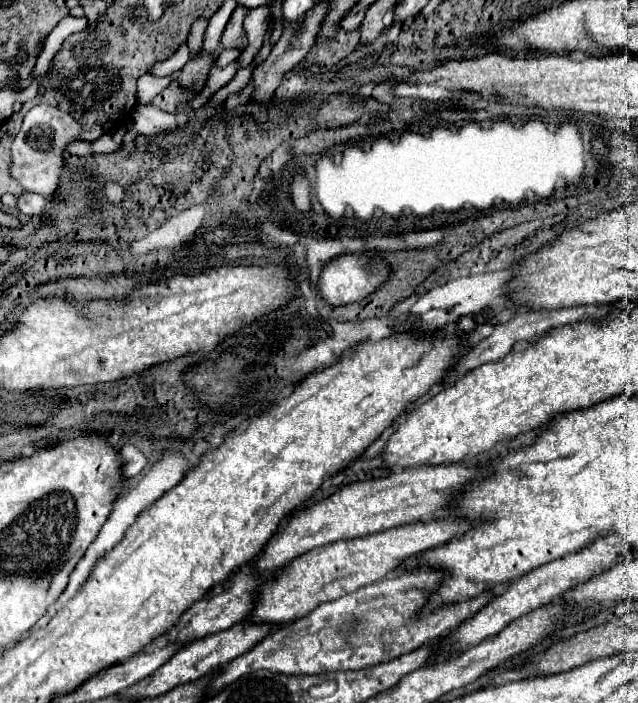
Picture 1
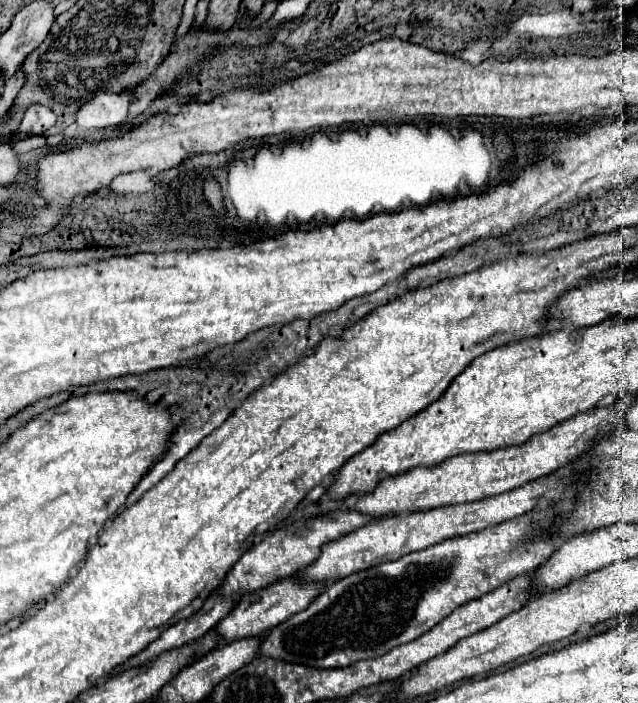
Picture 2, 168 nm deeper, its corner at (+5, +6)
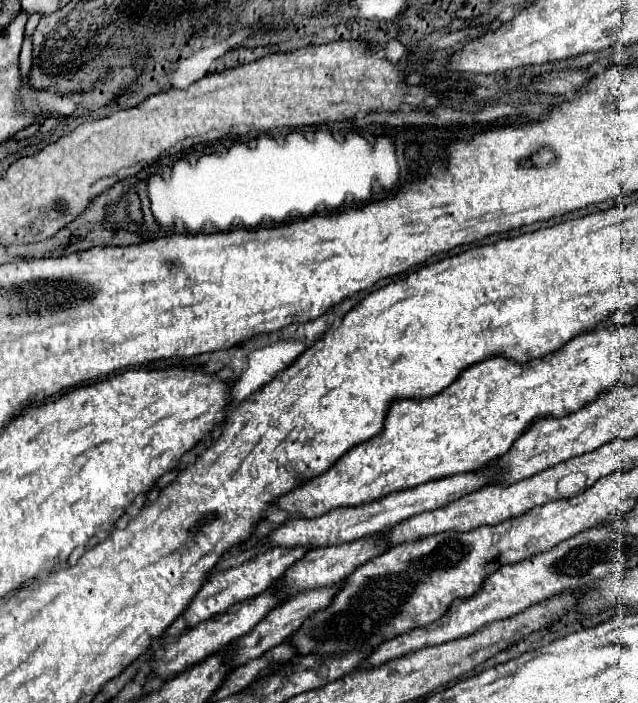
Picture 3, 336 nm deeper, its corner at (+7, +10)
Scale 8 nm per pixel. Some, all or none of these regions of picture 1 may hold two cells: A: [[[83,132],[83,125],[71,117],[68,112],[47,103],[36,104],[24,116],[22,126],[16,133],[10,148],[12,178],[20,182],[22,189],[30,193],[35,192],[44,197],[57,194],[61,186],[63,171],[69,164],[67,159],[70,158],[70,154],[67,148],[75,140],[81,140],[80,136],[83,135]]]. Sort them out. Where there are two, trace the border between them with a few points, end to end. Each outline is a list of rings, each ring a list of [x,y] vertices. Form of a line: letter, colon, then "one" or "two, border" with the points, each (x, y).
A: one

